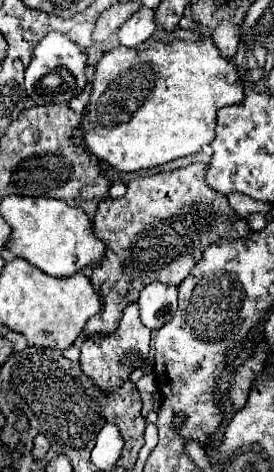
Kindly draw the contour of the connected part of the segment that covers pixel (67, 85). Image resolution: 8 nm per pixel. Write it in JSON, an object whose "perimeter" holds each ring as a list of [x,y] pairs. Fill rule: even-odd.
{"perimeter":[[[48,32],[36,46],[34,56],[26,68],[26,92],[34,104],[62,104],[70,102],[86,86],[86,54],[66,34]]]}

